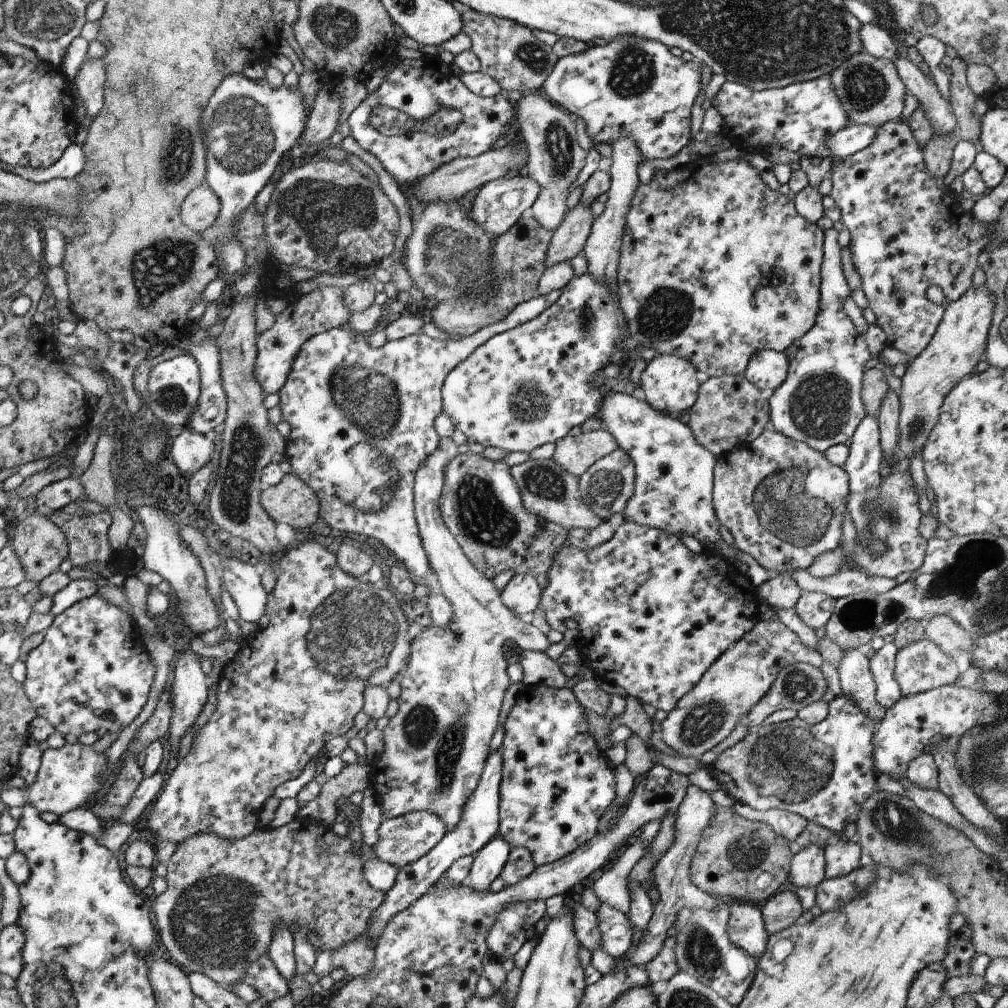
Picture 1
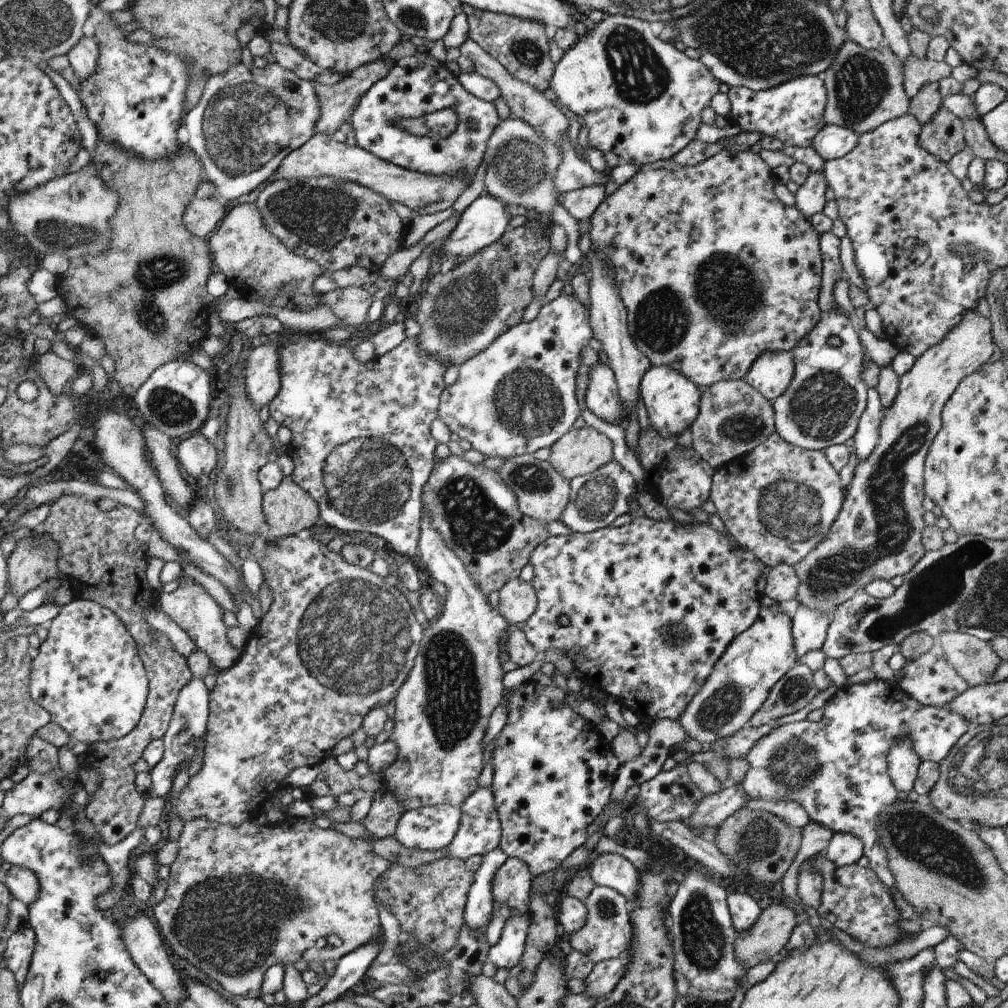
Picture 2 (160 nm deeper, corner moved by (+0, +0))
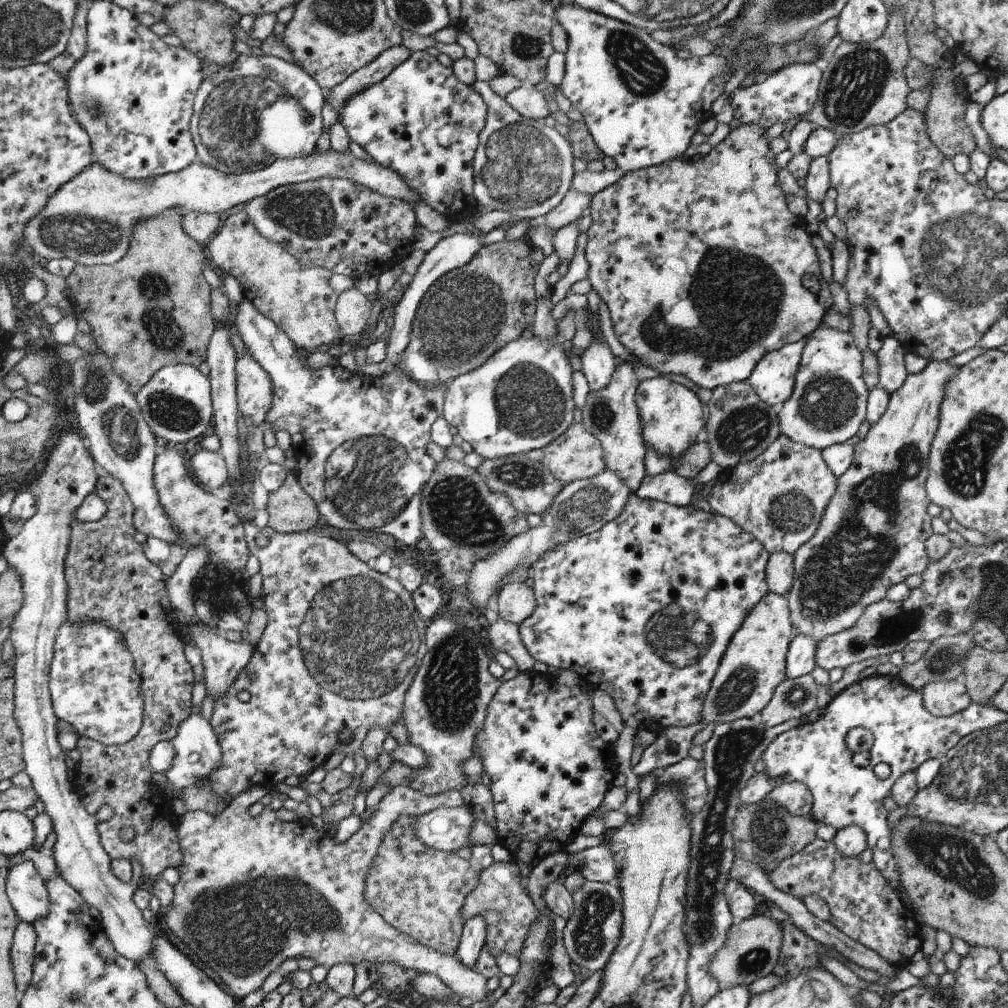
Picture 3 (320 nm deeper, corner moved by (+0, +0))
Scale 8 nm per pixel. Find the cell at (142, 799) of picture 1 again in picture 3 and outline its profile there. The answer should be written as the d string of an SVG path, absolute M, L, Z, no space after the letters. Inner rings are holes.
M194 706L194 712L182 722L178 728L177 736L171 741L174 748L174 758L172 758L172 766L168 772L164 772L168 781L168 787L163 791L168 797L172 798L174 791L183 790L190 786L195 786L198 780L206 781L205 776L209 778L210 772L218 770L221 764L222 752L220 742L217 740L217 734L214 733L210 724L202 718L200 712Z

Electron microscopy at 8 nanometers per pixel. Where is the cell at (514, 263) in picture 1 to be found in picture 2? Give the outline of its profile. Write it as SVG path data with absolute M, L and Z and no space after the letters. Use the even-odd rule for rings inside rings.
M519 226L518 228L508 228L505 232L505 235L501 237L497 242L494 242L490 247L482 250L482 252L478 252L474 257L459 263L457 266L448 267L447 269L443 269L442 273L436 274L430 280L430 286L426 288L426 294L418 300L417 308L413 308L415 312L414 319L418 322L420 326L421 332L417 337L417 348L425 354L430 354L430 356L436 356L436 358L440 358L446 366L460 366L460 364L464 364L466 360L470 360L474 356L482 353L490 344L493 344L494 340L498 339L498 336L507 332L511 327L517 326L523 320L523 313L527 309L527 307L534 300L533 296L533 280L536 277L536 273L538 272L538 268L545 260L545 257L548 255L548 250L551 250L551 245L548 244L548 236L544 238L542 231L529 231L524 228L524 226Z

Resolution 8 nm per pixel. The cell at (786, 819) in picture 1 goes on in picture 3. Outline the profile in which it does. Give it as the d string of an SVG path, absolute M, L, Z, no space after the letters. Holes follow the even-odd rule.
M802 782L781 783L768 794L768 800L786 808L792 816L808 816L813 806L812 794Z

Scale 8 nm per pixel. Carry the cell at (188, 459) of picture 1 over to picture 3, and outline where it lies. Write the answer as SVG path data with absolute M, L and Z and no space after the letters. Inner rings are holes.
M201 445L197 448L190 458L190 466L196 478L210 490L221 488L229 475L225 458L218 451L205 450Z

